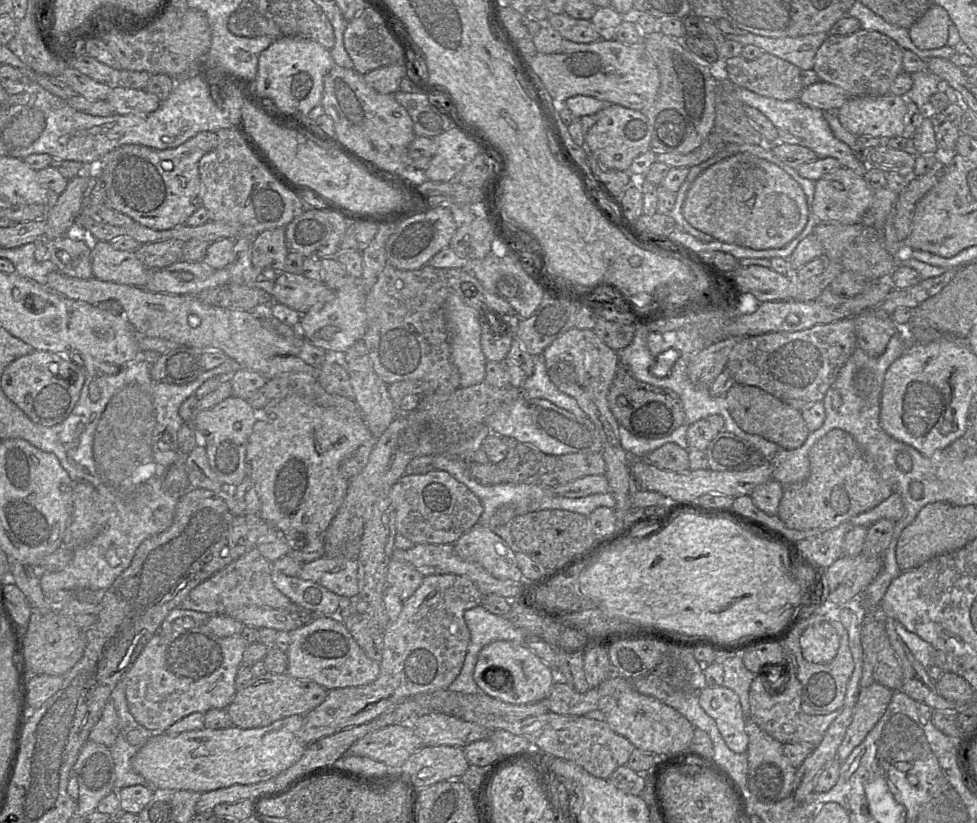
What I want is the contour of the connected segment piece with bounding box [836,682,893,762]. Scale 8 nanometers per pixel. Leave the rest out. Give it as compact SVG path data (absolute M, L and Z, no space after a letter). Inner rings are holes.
M874 682L870 686L860 688L853 708L852 721L837 750L837 758L844 762L852 750L865 739L876 725L891 701L893 691L884 685Z

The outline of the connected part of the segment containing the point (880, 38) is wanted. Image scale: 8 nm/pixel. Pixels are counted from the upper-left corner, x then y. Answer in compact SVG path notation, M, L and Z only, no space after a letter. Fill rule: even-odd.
M859 29L846 36L829 35L819 47L813 70L823 82L845 91L848 97L878 97L889 94L892 82L902 71L903 49L890 37Z

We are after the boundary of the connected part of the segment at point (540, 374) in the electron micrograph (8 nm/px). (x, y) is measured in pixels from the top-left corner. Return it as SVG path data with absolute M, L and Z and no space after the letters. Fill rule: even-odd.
M543 353L534 356L534 372L523 383L522 395L528 398L549 400L559 408L573 413L578 418L587 417L577 401L573 397L561 392L551 381L546 370Z

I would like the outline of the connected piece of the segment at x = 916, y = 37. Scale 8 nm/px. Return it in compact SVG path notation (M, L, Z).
M933 4L908 30L913 44L920 50L933 50L947 45L952 21L947 11Z

